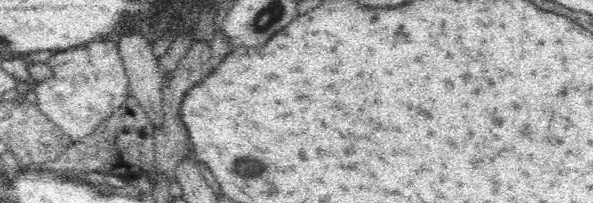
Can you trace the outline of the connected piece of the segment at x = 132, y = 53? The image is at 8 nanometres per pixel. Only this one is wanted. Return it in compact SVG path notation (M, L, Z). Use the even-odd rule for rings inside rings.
M124 32L120 38L120 54L130 78L129 94L146 111L154 128L160 128L164 122L162 76L150 40L142 34Z

